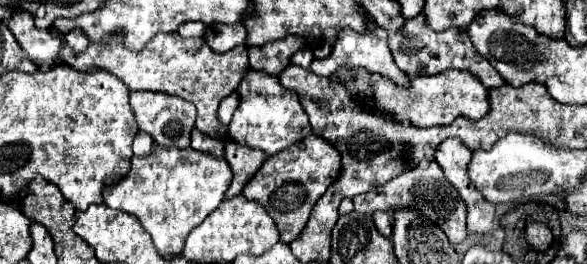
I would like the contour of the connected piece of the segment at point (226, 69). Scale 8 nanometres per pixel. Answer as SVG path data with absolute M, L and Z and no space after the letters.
M176 32L156 34L156 38L150 40L150 46L146 46L146 50L138 54L126 50L120 42L114 42L114 46L88 46L86 52L78 56L74 56L74 52L66 46L62 54L66 54L66 64L70 64L72 68L80 72L94 72L98 68L106 70L134 92L164 92L192 102L198 108L196 130L212 134L216 138L226 138L226 126L218 126L216 118L218 104L222 98L226 98L238 88L240 80L250 70L248 52L244 46L236 46L224 54L216 54L202 38L180 38Z

